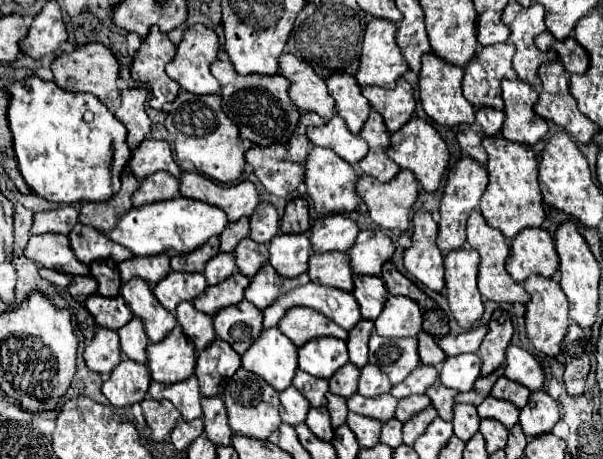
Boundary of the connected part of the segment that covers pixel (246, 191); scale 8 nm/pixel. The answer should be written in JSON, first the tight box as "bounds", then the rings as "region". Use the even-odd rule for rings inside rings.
{"bounds":[179,172,259,222],"region":[[[183,172],[179,186],[181,186],[181,196],[219,206],[227,214],[229,222],[235,222],[243,216],[251,218],[251,214],[259,204],[259,194],[255,190],[255,184],[249,180],[223,186],[211,182],[209,178],[203,178],[201,174]]]}

